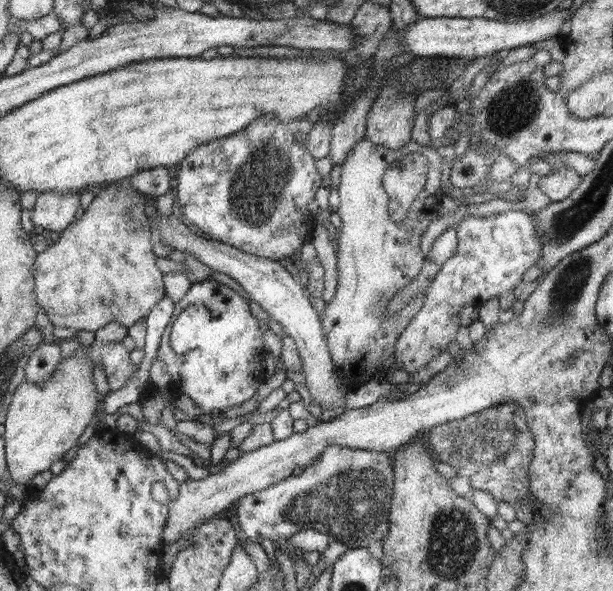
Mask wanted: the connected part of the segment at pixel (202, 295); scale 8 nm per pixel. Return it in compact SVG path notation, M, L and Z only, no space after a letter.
M204 280L201 282L191 283L188 293L175 303L172 314L175 320L184 309L194 305L202 305L210 311L210 327L204 333L202 341L198 343L195 351L179 355L174 352L170 345L170 329L172 323L166 327L162 341L157 351L158 361L164 363L167 372L170 375L169 388L178 397L186 394L200 408L202 415L211 414L211 412L222 412L229 407L240 406L245 401L254 397L254 393L258 391L258 387L264 383L264 375L262 375L262 351L264 351L264 331L258 325L258 319L254 317L254 313L250 311L250 304L246 303L244 297L240 297L236 291L232 291L230 287L216 282L216 280Z

